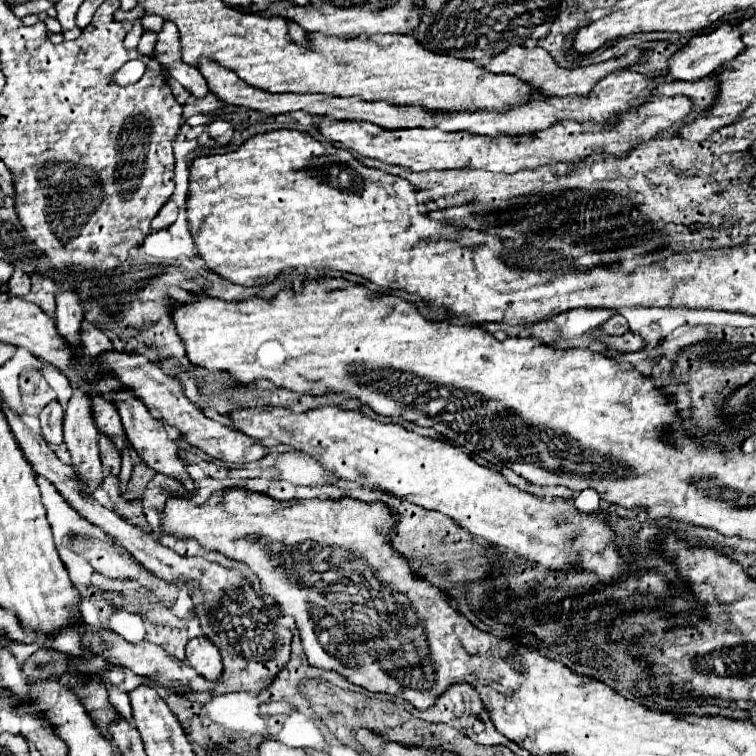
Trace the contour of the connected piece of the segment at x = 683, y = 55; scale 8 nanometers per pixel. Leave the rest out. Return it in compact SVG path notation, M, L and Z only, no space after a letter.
M720 25L708 35L692 37L668 61L668 73L674 81L698 81L708 77L718 65L732 61L744 43L740 31L732 25Z

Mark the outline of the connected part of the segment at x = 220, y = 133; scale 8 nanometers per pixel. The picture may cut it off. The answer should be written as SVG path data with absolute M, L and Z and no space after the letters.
M216 119L208 125L208 133L212 139L216 139L220 145L228 145L232 135L234 135L234 125L228 123L228 121L222 121L222 119Z

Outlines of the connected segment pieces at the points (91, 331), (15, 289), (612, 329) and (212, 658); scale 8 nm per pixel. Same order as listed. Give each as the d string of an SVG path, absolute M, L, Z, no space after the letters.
M88 321L82 323L82 345L84 345L84 351L86 355L92 357L94 365L98 365L98 357L106 351L112 351L112 341L106 337L104 331L100 331L98 327L90 325Z
M14 269L10 281L8 281L8 293L12 297L24 297L30 293L30 277L22 273L20 269Z
M616 315L616 317L612 317L610 321L606 321L606 323L602 325L602 331L612 333L612 335L624 335L624 333L628 331L628 323L626 323L624 317Z
M204 635L194 637L186 645L186 661L208 681L216 681L222 675L222 659L218 647Z

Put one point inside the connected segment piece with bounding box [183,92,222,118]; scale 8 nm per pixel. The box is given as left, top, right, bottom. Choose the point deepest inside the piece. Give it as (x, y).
(194, 105)

